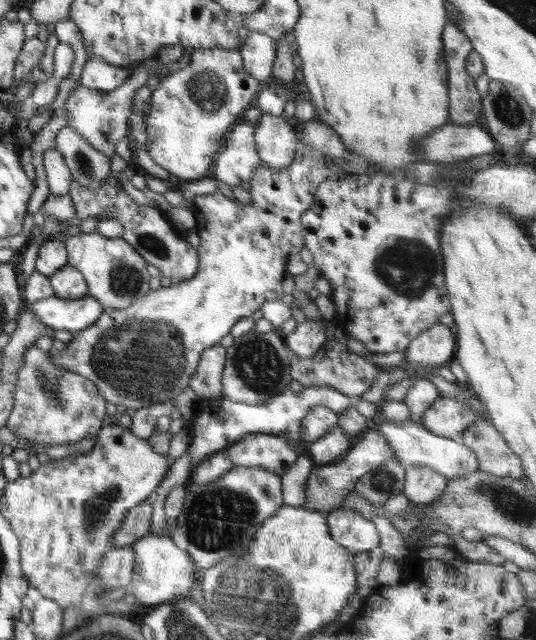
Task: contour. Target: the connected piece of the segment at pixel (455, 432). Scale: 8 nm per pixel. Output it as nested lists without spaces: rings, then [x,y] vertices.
[[[445,395],[439,396],[423,413],[420,425],[437,436],[459,439],[476,420],[469,405]]]

